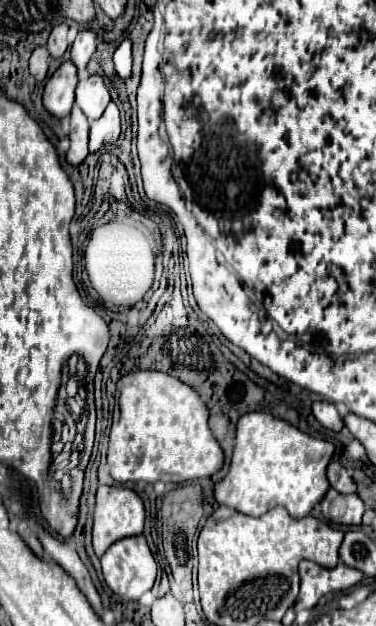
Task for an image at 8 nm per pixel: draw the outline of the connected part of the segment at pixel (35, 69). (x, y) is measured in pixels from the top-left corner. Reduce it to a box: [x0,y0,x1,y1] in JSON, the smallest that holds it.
[30,46,50,82]

